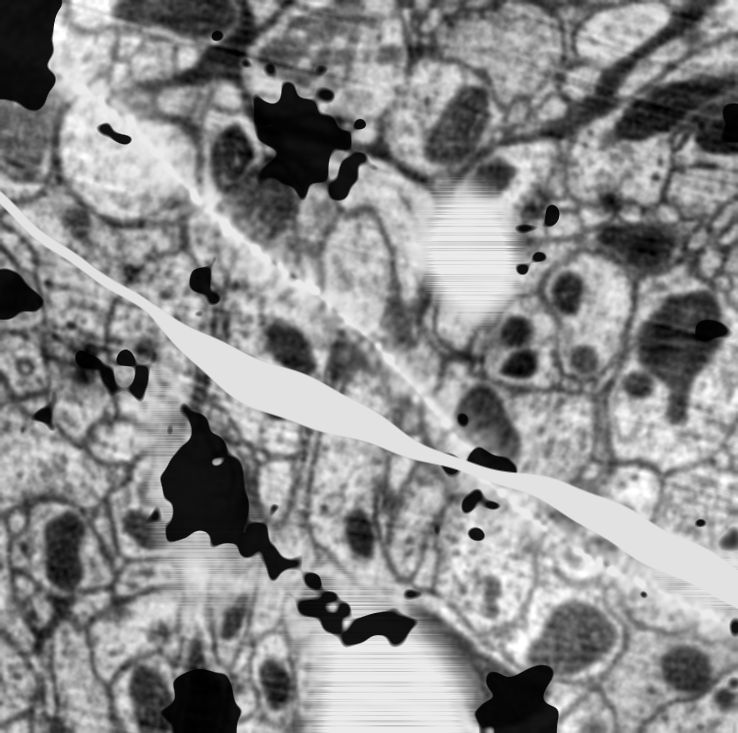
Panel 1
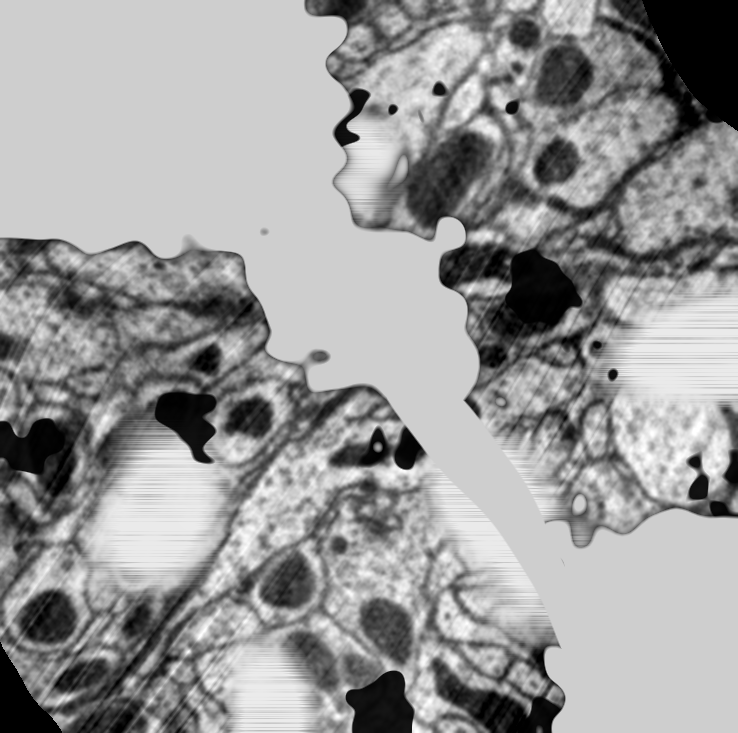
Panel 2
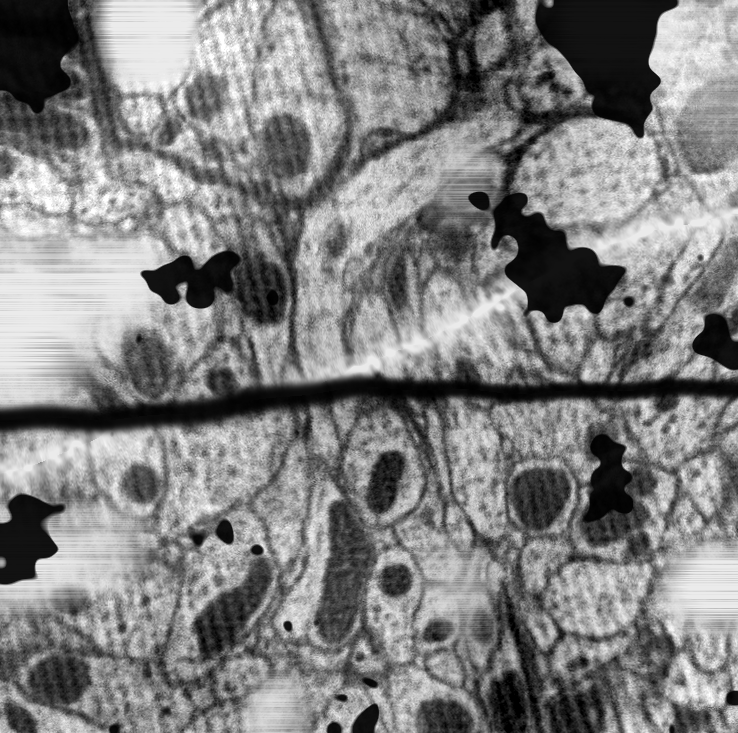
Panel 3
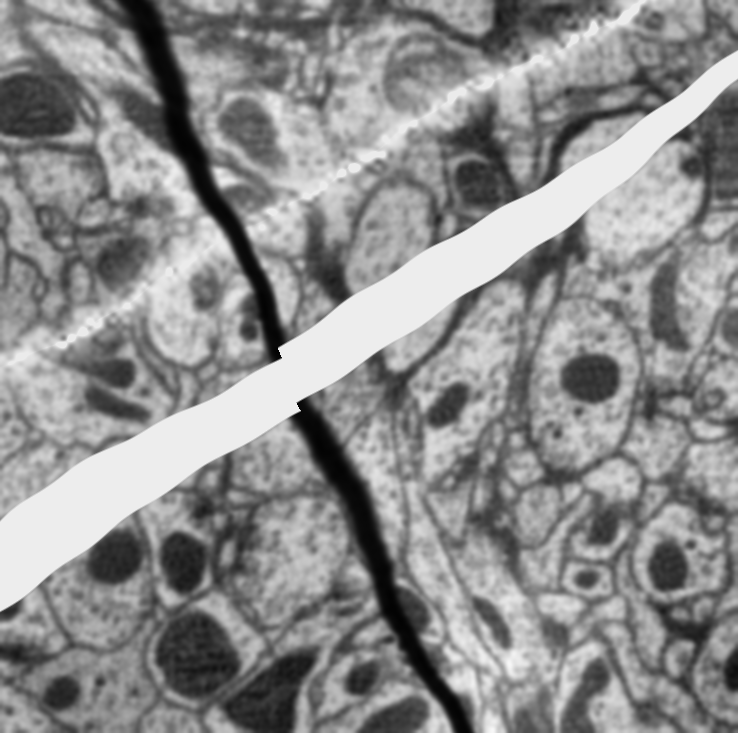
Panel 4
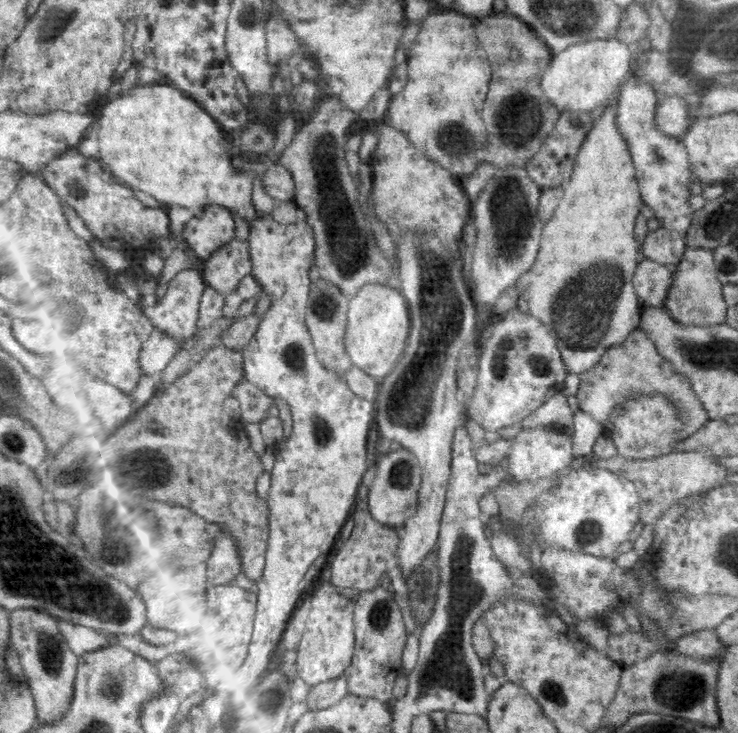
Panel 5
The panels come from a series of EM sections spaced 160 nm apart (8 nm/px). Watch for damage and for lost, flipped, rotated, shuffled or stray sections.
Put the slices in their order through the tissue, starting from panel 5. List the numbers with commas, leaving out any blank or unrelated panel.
5, 2, 3, 1, 4

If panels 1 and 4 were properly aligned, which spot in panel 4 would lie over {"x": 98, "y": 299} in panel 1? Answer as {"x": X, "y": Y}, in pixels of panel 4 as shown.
{"x": 643, "y": 324}

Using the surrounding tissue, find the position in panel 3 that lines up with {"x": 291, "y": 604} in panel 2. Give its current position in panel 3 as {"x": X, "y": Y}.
{"x": 546, "y": 507}

